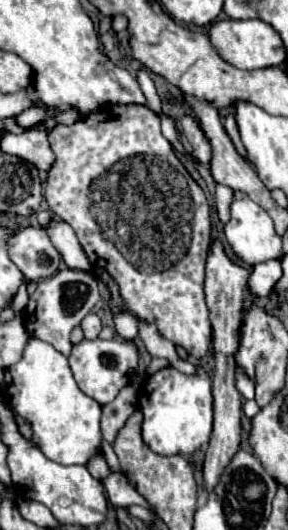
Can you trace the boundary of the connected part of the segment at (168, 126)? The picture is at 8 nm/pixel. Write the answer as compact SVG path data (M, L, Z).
M160 112L158 116L160 116L160 120L162 120L162 134L164 134L164 138L172 144L175 150L185 153L185 149L178 139L178 132L176 132L176 128L174 128L174 120L172 120L170 116L166 116L164 112Z

